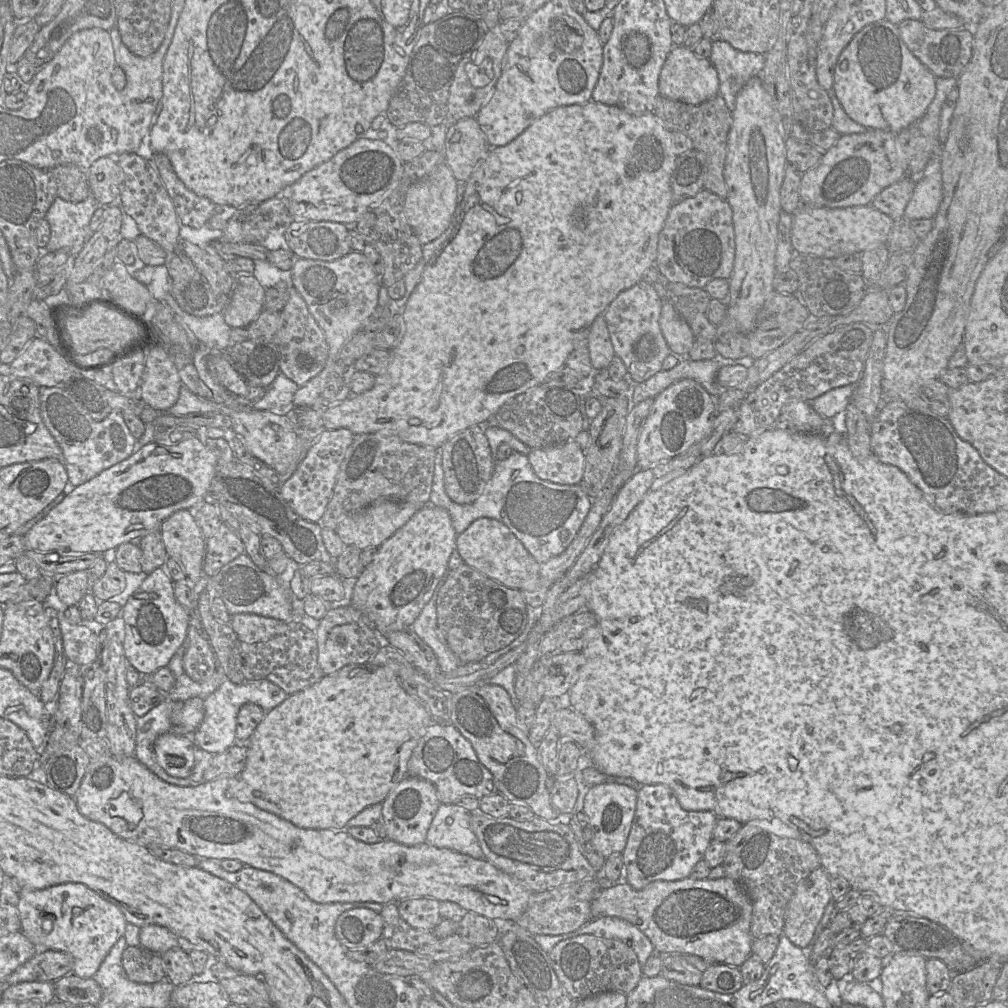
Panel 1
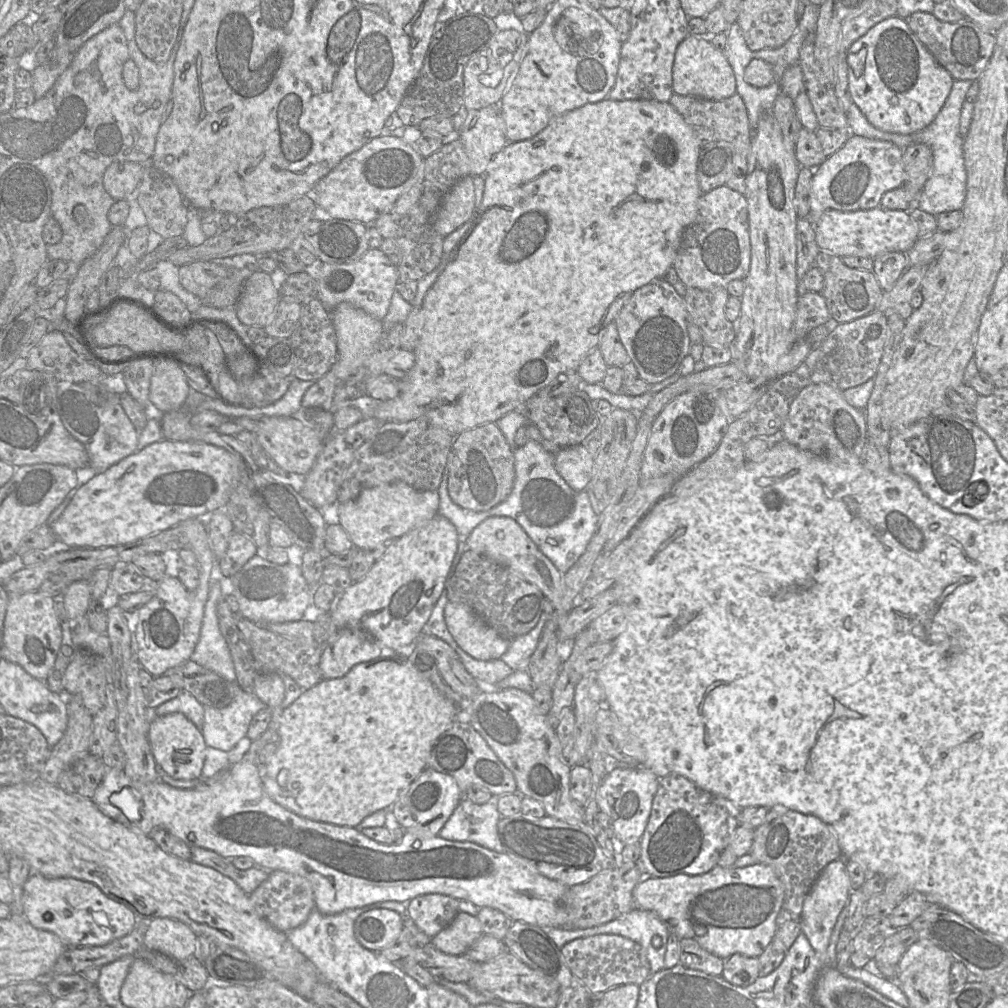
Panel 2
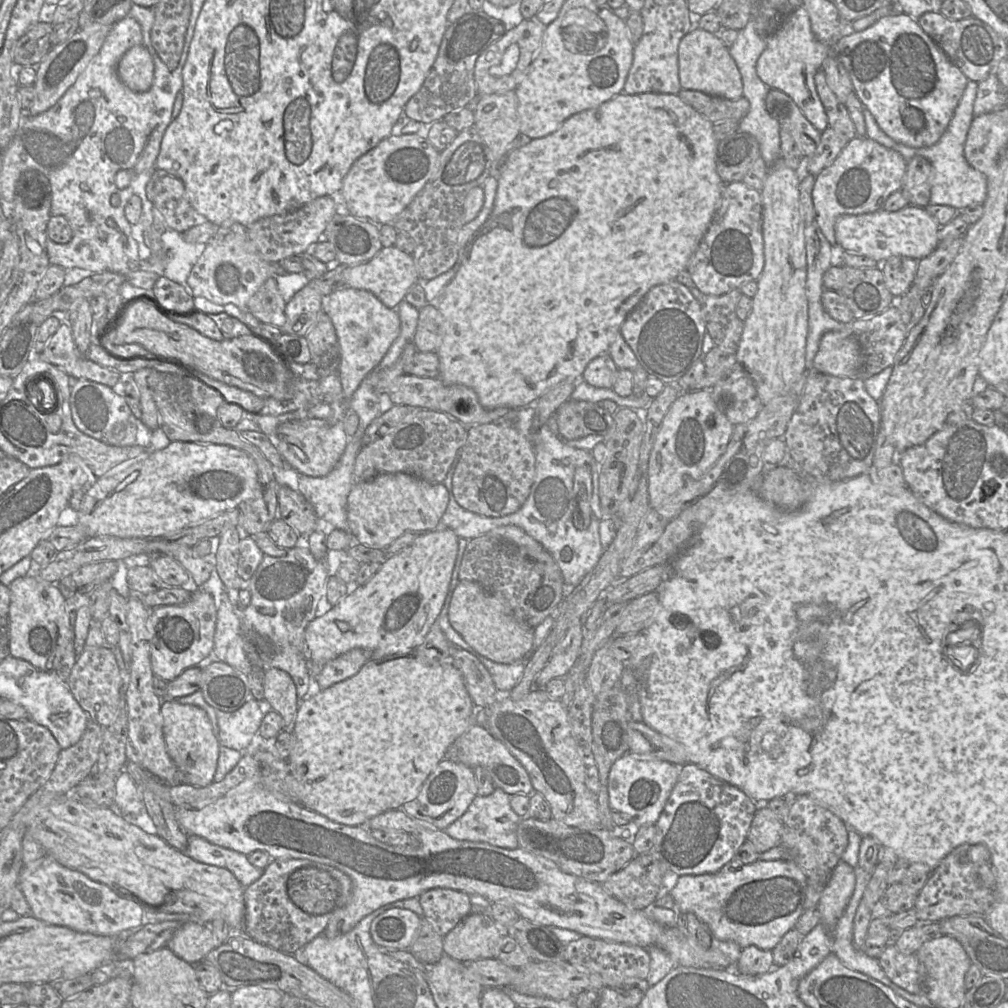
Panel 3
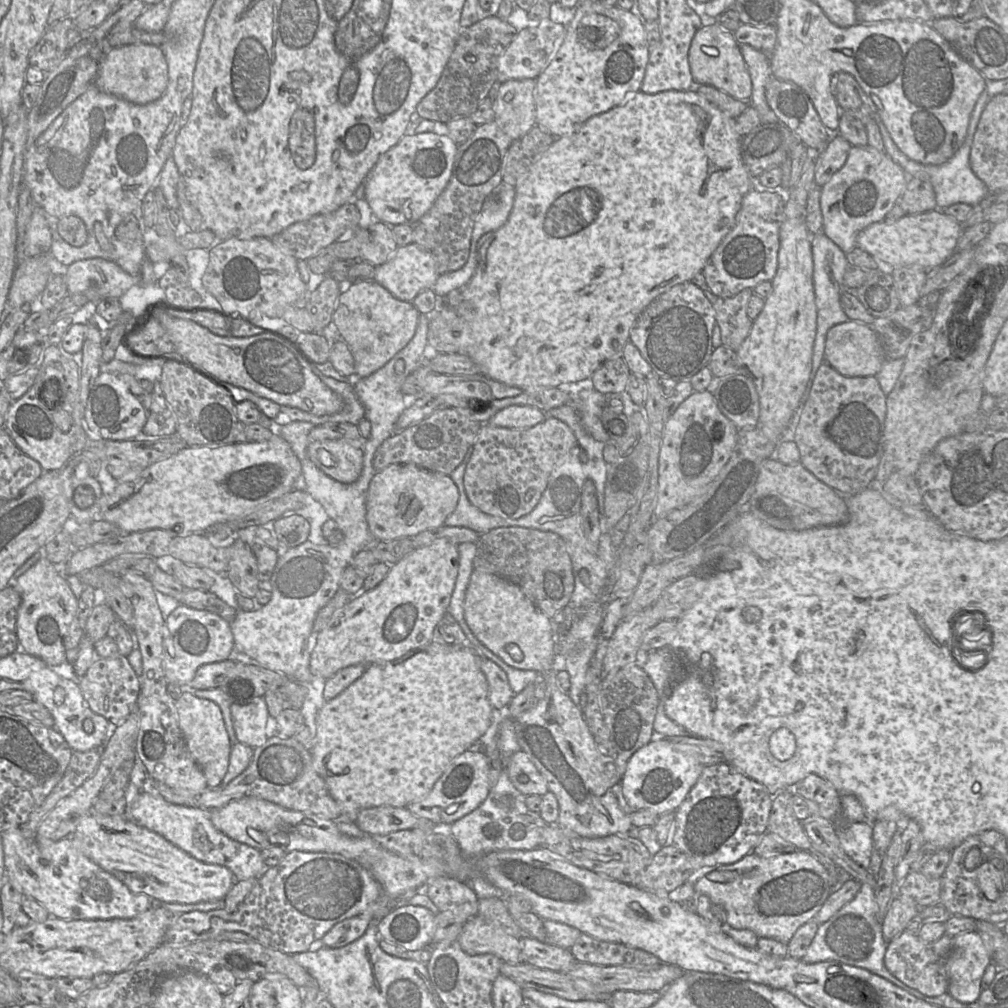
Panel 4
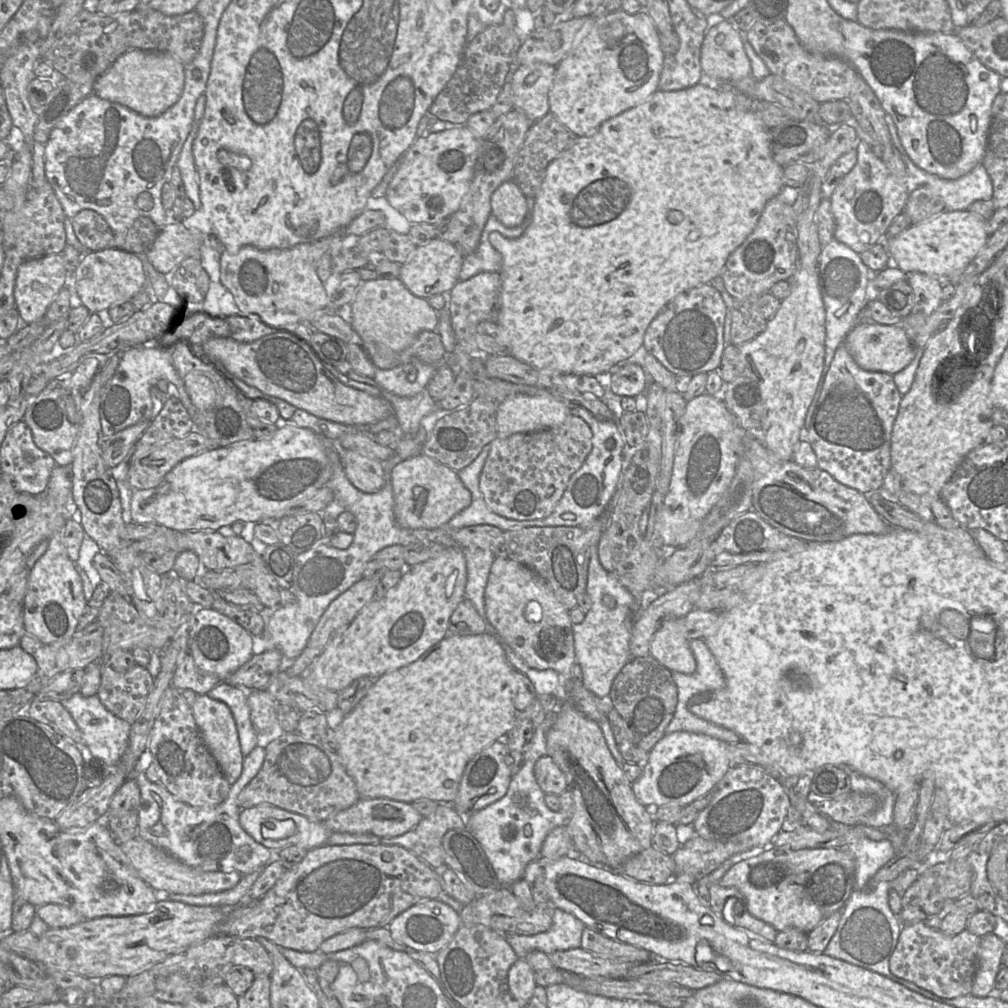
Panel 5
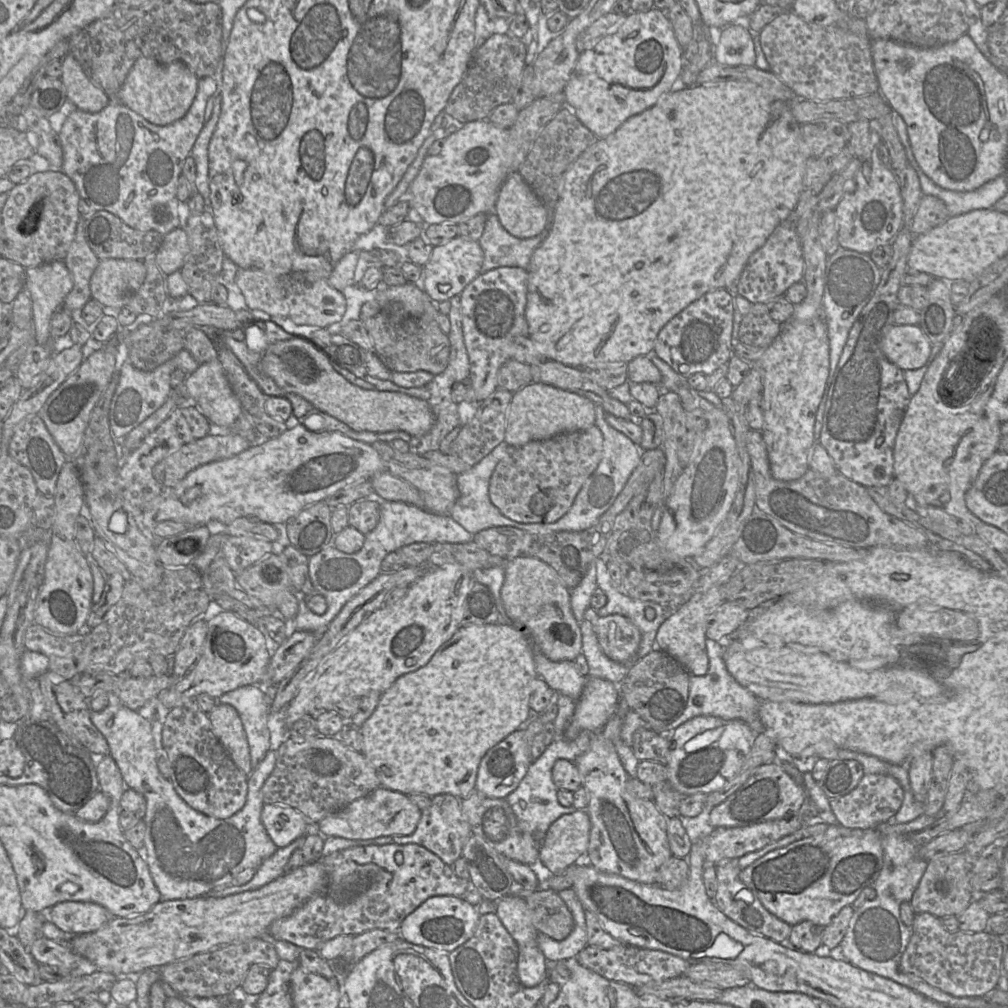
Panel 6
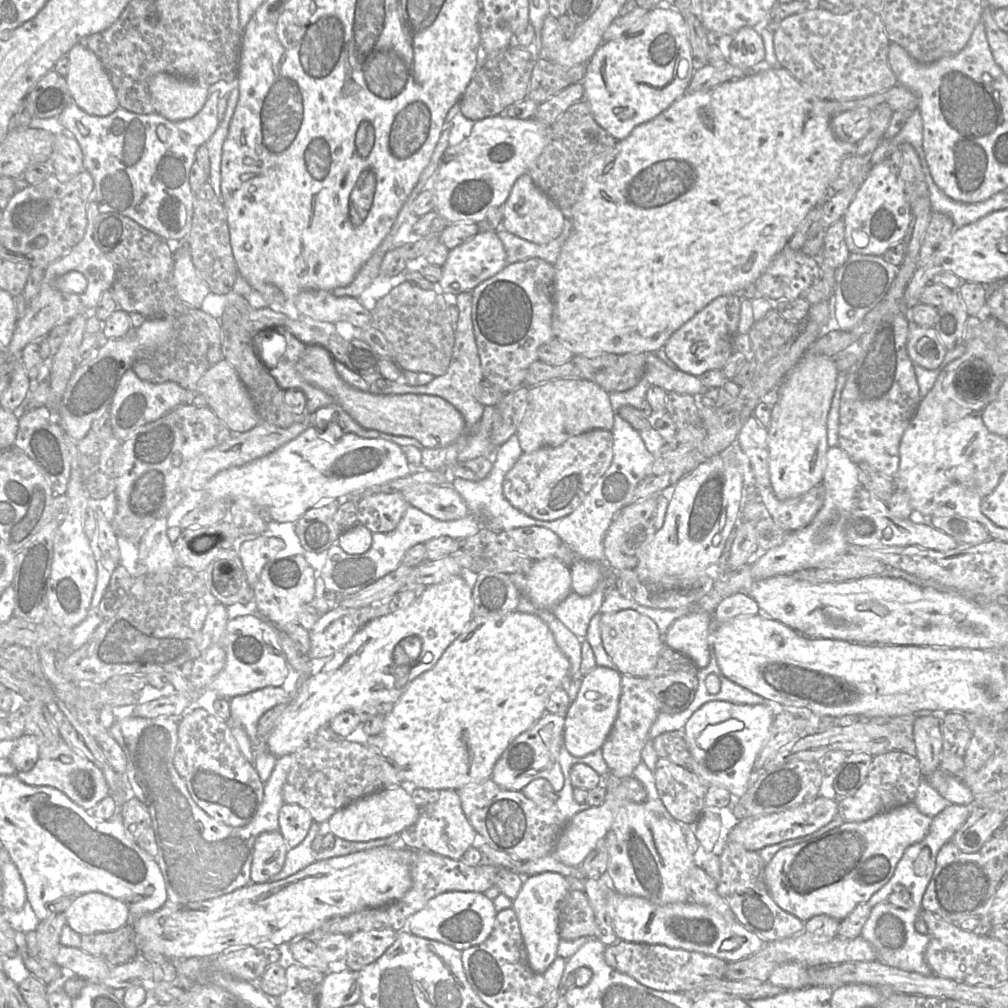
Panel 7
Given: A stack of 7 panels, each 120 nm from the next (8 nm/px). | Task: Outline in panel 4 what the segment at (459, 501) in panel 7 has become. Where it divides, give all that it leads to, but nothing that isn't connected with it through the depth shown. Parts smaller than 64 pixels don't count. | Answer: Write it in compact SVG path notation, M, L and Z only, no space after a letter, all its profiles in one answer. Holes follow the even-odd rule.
M316 440L307 447L309 459L332 479L352 483L363 468L364 452L343 440Z

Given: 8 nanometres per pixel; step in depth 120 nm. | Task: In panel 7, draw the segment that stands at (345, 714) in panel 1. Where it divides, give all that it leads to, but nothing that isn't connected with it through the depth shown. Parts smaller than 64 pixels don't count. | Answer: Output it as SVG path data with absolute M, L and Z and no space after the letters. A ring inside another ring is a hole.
M514 610L501 615L472 618L458 638L444 651L435 666L416 677L399 700L393 704L392 710L386 713L381 735L386 741L391 764L396 768L404 783L415 788L457 791L464 786L484 782L491 777L495 763L507 746L541 719L544 713L547 713L545 709L550 694L558 688L563 689L564 681L570 680L569 673L570 663L567 657L556 644L547 624L538 616Z

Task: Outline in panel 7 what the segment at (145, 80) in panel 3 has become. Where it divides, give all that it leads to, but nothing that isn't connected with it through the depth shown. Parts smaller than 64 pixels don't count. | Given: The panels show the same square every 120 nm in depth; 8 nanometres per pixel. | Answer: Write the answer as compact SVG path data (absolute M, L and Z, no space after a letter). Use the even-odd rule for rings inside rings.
M158 73L149 82L155 113L170 121L194 117L203 108L208 89L194 79Z

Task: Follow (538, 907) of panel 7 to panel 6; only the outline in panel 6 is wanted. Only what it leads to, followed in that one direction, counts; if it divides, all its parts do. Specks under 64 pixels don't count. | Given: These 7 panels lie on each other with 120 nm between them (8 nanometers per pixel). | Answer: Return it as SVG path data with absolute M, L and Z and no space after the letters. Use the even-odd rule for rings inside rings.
M516 894L507 895L497 901L496 915L518 945L517 975L525 987L534 987L547 975L547 962L537 942L539 932L532 921L532 913L526 900Z

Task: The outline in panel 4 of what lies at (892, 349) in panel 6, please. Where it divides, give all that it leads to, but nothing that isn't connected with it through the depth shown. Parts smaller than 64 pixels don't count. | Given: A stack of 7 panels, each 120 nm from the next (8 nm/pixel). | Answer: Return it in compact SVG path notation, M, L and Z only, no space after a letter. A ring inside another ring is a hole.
M849 320L831 327L826 334L824 362L843 376L875 376L886 360L878 335L867 324Z

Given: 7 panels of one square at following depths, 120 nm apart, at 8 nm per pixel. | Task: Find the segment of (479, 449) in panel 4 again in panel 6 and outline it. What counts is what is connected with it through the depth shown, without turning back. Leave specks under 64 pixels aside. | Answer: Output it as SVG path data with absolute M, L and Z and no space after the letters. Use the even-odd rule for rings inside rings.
M595 425L558 434L546 440L531 441L520 447L509 445L496 465L489 482L489 498L500 512L520 523L553 523L567 513L581 486L598 467L603 456L604 438Z

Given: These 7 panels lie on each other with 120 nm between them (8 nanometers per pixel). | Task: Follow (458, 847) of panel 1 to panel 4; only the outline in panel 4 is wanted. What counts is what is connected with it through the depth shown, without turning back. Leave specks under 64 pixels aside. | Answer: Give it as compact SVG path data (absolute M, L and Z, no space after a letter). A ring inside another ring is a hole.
M504 771L485 800L473 811L453 822L449 831L466 857L478 858L493 851L535 849L540 845L542 828L547 824L539 812L528 809L525 795L514 787L507 771Z

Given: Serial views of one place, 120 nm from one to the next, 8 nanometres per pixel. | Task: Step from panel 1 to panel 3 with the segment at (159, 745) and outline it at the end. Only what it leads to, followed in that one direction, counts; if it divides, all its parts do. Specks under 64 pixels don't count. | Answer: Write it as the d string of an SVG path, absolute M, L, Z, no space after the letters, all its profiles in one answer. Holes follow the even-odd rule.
M173 699L163 700L161 713L166 749L178 768L181 781L200 787L211 784L217 768L220 742L213 732L212 724L205 710L192 704L182 704Z

